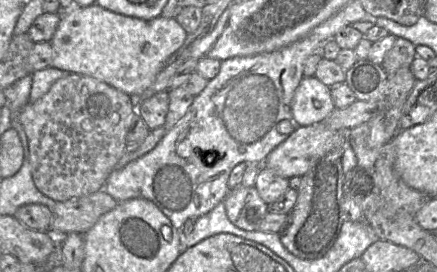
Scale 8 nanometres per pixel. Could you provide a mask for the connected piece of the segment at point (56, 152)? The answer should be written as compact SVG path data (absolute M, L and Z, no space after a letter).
M68 73L40 99L25 105L18 119L28 139L36 188L55 202L103 190L127 147L126 135L137 113L134 97L93 77Z

